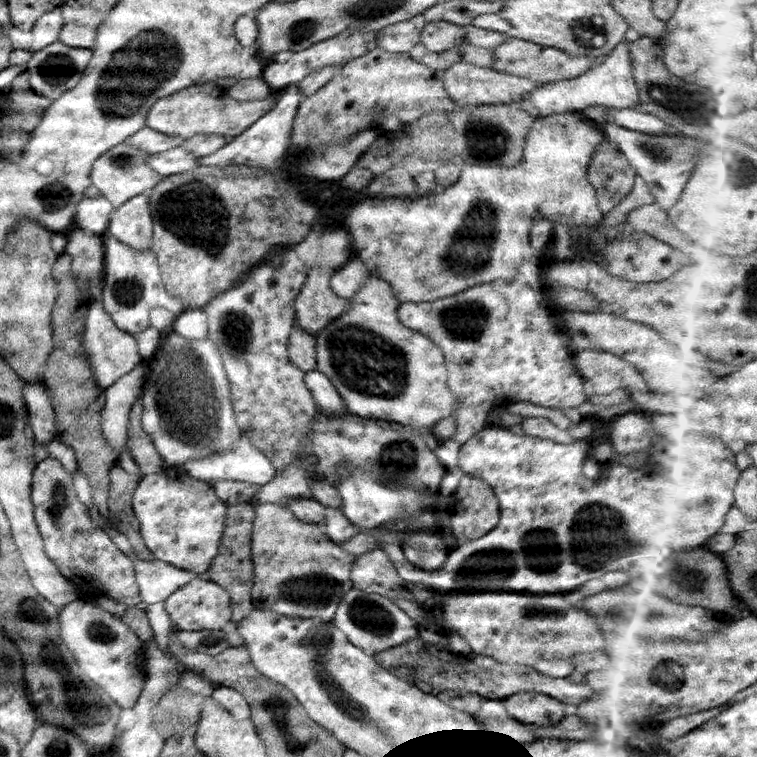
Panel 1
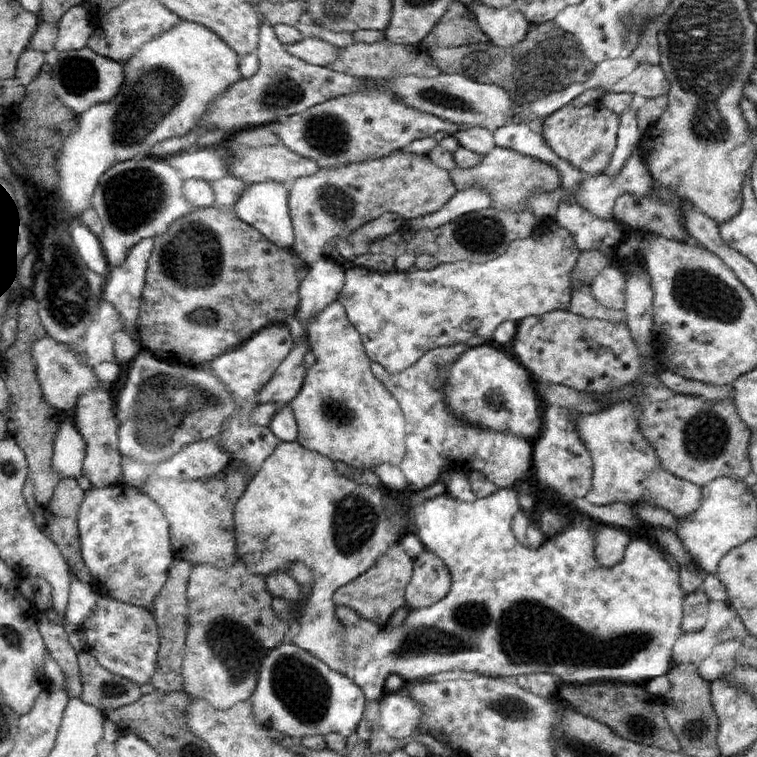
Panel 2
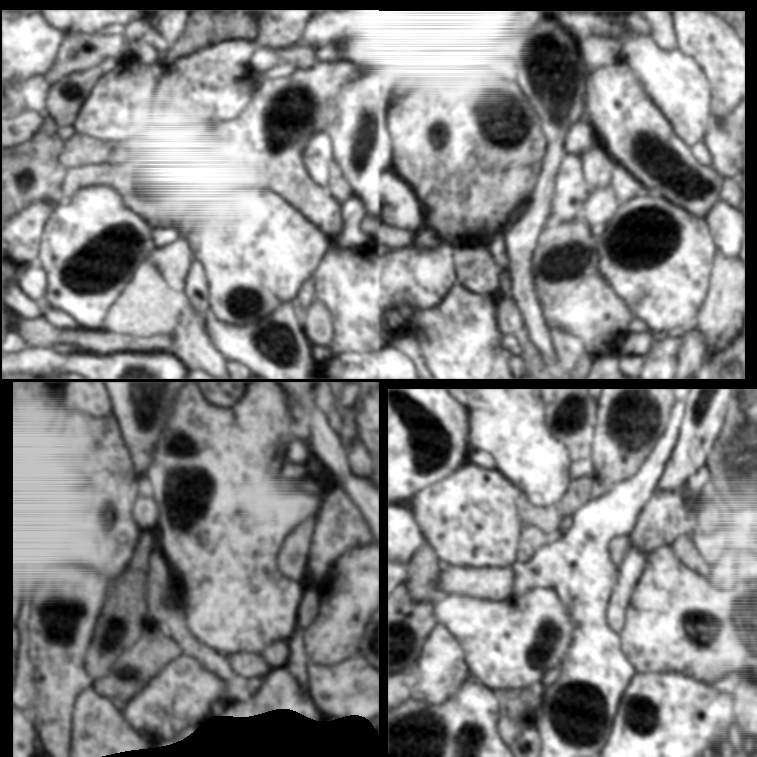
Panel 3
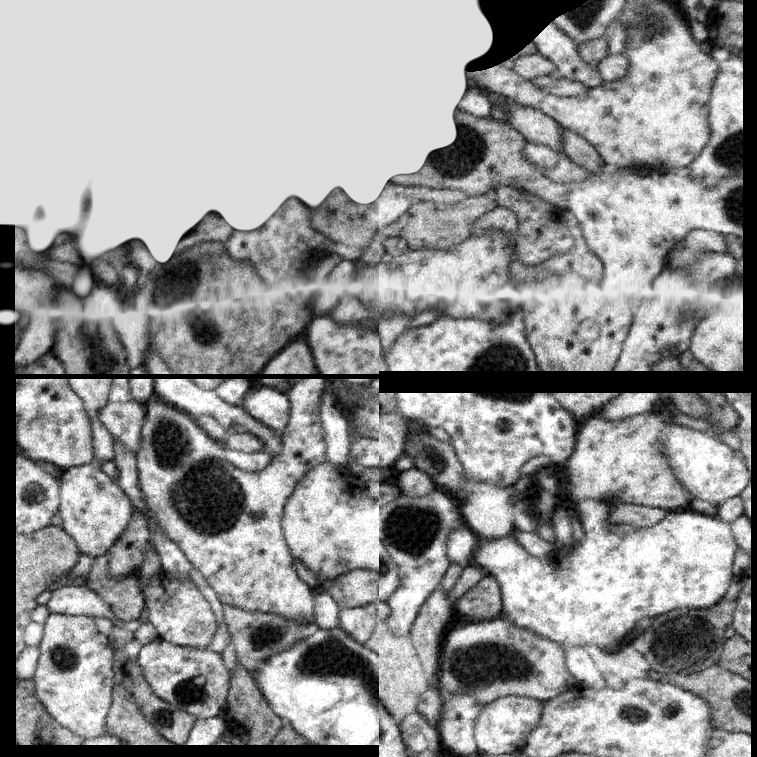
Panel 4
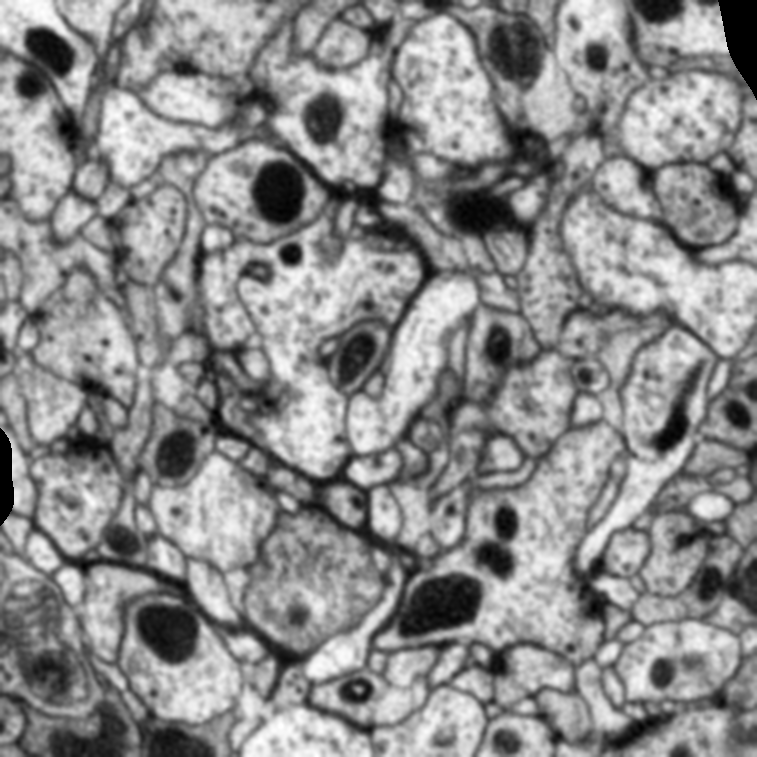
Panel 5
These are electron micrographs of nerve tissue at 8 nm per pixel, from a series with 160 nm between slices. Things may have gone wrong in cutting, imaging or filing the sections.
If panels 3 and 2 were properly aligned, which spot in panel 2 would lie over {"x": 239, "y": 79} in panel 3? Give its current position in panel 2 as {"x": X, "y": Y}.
{"x": 120, "y": 512}

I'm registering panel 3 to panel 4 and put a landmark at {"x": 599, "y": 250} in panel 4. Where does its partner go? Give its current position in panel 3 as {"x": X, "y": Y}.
{"x": 539, "y": 563}

